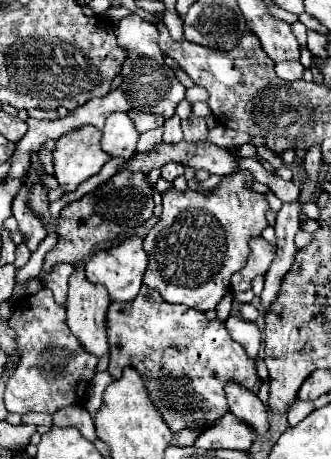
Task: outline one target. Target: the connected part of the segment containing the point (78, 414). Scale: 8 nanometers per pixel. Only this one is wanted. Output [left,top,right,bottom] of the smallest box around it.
[54,404,96,440]

